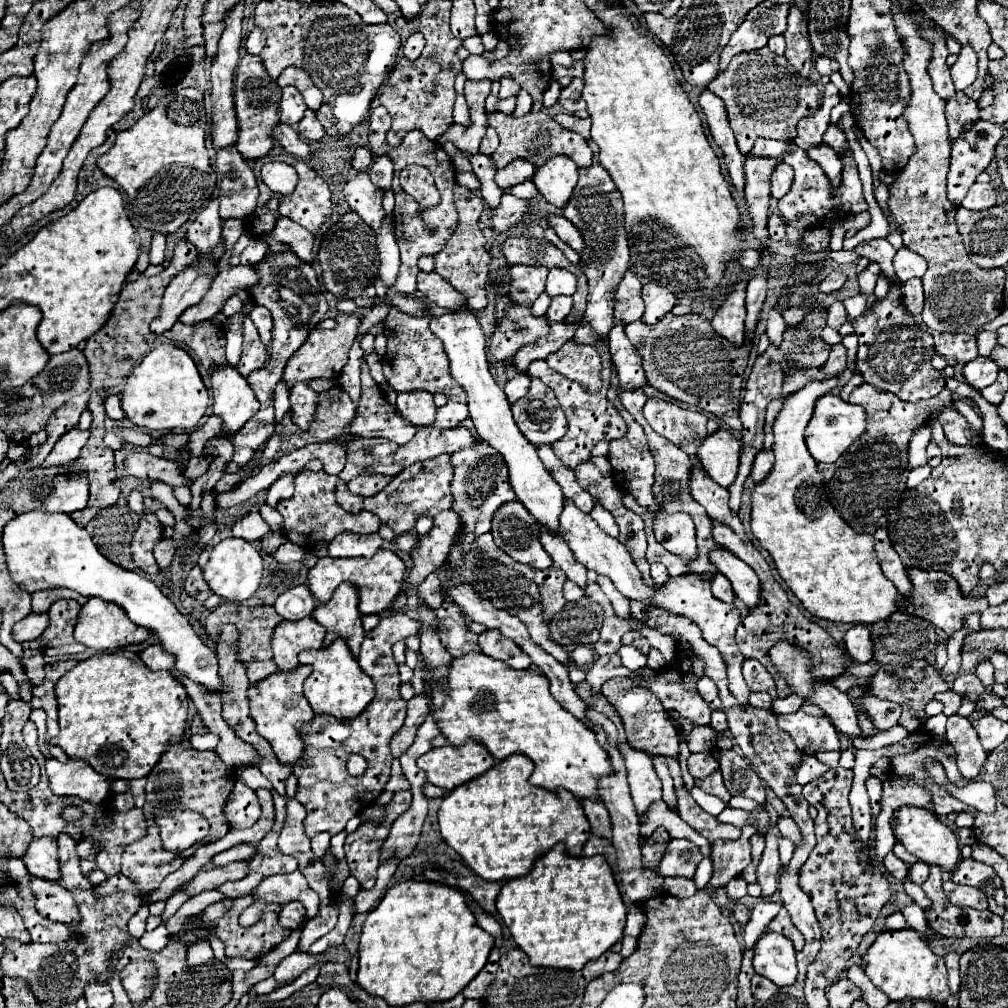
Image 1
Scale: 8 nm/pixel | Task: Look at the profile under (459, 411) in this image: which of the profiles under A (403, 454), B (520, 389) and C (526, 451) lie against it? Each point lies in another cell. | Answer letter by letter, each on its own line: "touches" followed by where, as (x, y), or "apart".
A: touches (444, 428)
B: apart
C: touches (467, 409)

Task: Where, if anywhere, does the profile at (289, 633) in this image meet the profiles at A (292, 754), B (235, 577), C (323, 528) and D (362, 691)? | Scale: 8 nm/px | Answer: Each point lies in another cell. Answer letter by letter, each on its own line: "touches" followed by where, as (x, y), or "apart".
A: touches (290, 671)
B: apart
C: apart
D: touches (306, 649)

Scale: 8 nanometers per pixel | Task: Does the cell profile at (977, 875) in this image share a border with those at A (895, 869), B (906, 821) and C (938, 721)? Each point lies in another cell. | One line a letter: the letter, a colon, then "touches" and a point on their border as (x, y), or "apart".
A: apart
B: touches (956, 866)
C: apart

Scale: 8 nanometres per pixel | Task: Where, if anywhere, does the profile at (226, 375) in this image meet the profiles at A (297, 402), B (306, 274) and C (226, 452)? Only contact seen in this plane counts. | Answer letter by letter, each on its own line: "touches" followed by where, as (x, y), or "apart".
A: apart
B: touches (255, 412)
C: touches (223, 438)

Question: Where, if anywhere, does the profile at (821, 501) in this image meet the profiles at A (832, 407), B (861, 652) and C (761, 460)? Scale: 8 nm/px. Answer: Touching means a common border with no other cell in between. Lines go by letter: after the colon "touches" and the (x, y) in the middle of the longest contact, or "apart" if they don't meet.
A: touches (806, 427)
B: touches (862, 624)
C: touches (770, 469)

